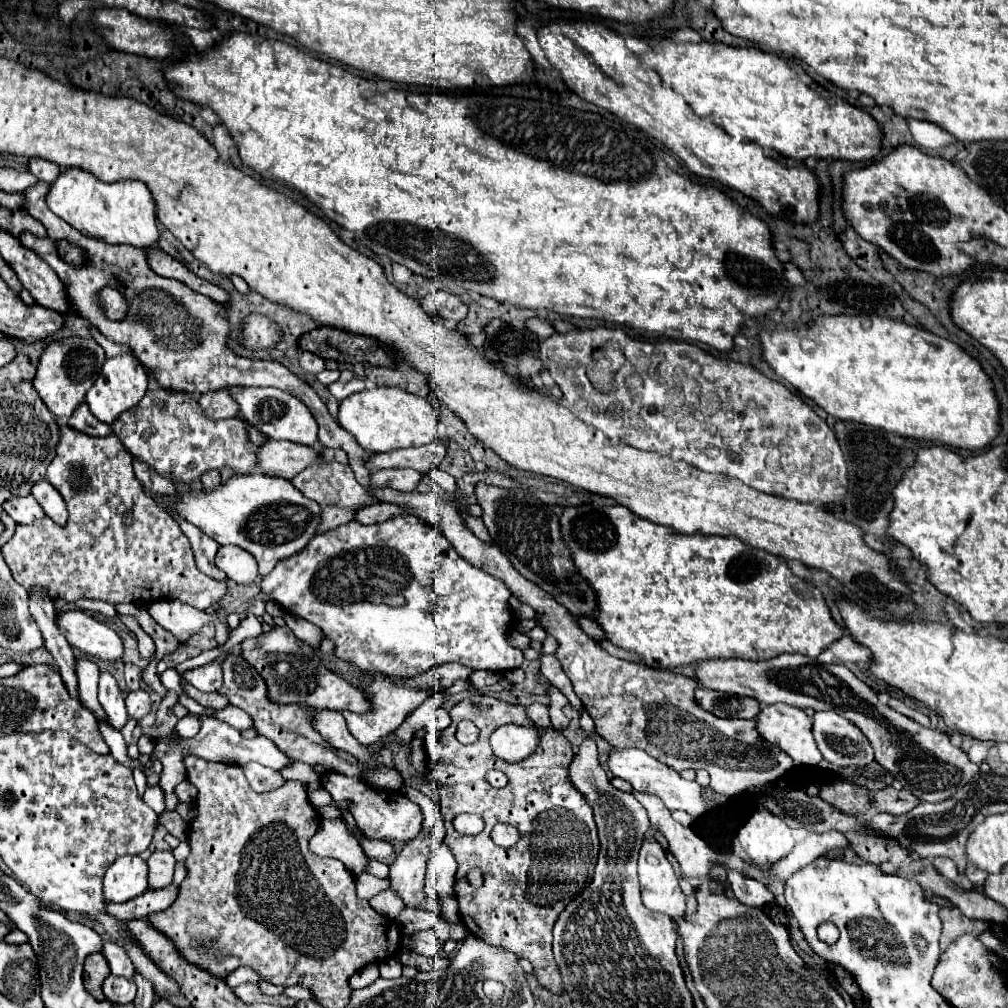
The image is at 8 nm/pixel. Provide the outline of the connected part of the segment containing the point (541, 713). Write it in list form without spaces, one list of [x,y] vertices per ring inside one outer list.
[[[534,702],[534,704],[530,704],[530,708],[526,708],[526,712],[528,712],[530,720],[536,726],[540,726],[540,728],[554,728],[550,718],[548,718],[548,706],[544,706],[540,702]]]

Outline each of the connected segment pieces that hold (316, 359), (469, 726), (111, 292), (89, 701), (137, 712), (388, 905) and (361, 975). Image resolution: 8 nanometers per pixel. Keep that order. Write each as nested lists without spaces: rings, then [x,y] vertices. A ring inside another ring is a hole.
[[[302,352],[300,356],[300,366],[310,372],[310,374],[320,374],[324,370],[324,360],[320,356],[314,356],[310,352]]]
[[[464,720],[464,722],[458,724],[455,736],[458,742],[464,745],[472,744],[472,742],[478,740],[478,728],[476,728],[472,722]]]
[[[102,288],[98,292],[98,304],[102,308],[102,312],[110,318],[110,320],[118,320],[124,316],[126,312],[126,304],[122,302],[122,294],[114,288]]]
[[[78,660],[76,662],[78,668],[78,680],[80,680],[80,696],[82,696],[82,704],[98,718],[106,718],[106,714],[102,712],[100,704],[98,704],[98,666],[90,660]]]
[[[144,689],[130,692],[125,698],[129,716],[140,726],[140,720],[150,711],[150,697]]]
[[[384,890],[384,892],[376,894],[374,898],[370,898],[370,906],[378,914],[388,916],[388,918],[396,918],[402,910],[402,904],[398,904],[398,896],[394,896],[394,892],[390,892],[390,890]]]
[[[368,964],[368,966],[364,966],[362,970],[358,970],[358,972],[352,976],[352,988],[354,988],[354,990],[364,988],[366,984],[374,982],[378,976],[380,976],[378,964]]]

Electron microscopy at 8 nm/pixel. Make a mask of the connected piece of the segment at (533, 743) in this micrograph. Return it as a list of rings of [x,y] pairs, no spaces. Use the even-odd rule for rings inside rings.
[[[506,724],[490,736],[490,746],[494,756],[498,756],[500,760],[518,764],[538,750],[540,732],[534,726]]]

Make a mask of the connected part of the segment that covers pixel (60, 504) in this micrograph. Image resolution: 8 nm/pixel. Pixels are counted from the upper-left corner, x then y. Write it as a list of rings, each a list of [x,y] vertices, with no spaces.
[[[40,480],[34,484],[32,488],[32,496],[38,500],[38,504],[42,506],[44,514],[58,526],[66,526],[66,520],[68,520],[68,512],[66,512],[66,504],[62,500],[62,496],[58,494],[58,490],[46,482],[46,480]]]

